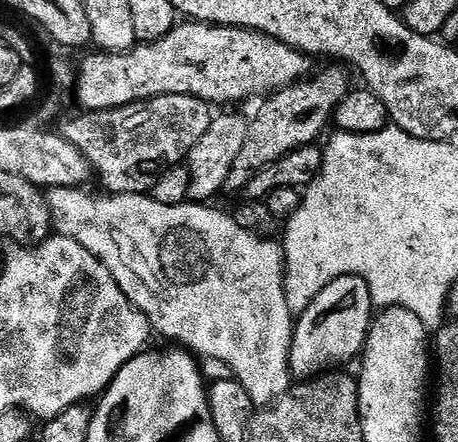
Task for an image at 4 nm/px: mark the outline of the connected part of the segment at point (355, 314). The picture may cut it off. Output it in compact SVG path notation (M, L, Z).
M346 275L326 286L295 323L290 369L295 379L305 380L344 366L363 353L376 314L371 281L361 275Z

